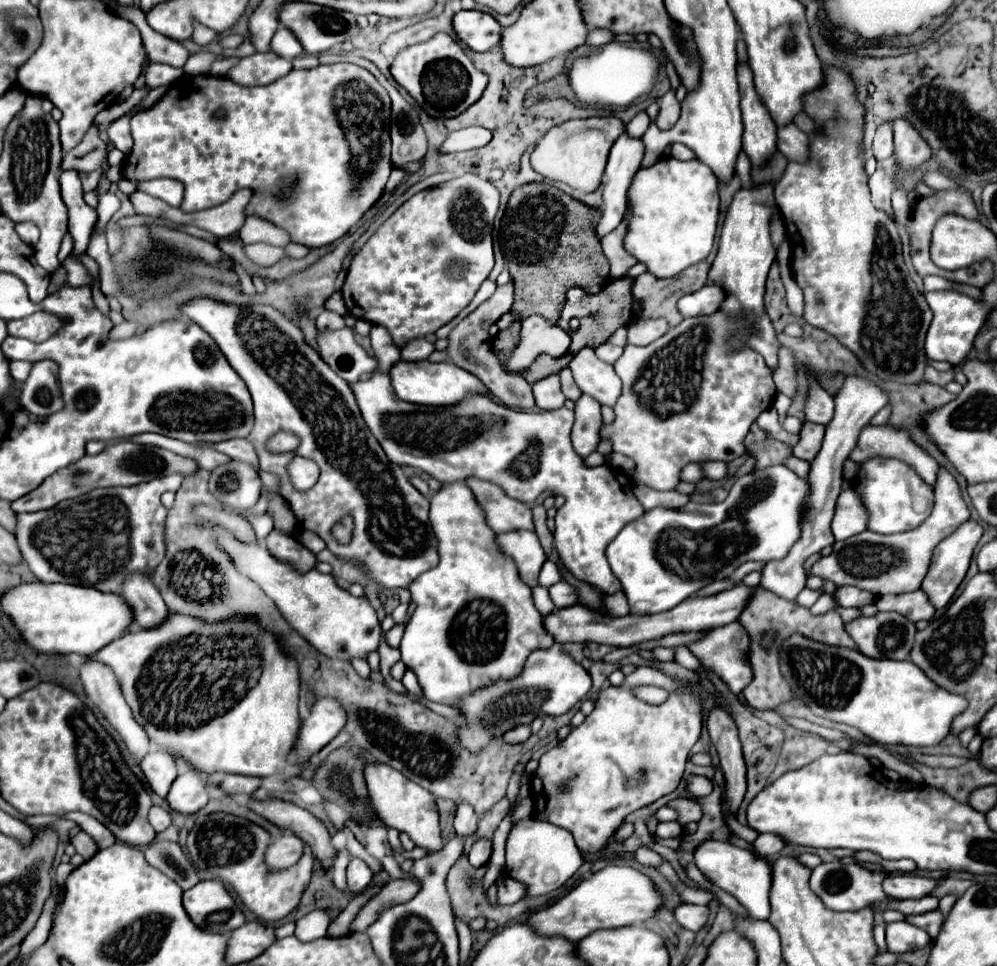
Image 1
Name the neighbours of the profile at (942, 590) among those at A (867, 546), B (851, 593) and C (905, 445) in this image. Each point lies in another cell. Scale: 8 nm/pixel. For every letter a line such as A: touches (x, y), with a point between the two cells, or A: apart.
A: touches (935, 547)
B: apart
C: apart

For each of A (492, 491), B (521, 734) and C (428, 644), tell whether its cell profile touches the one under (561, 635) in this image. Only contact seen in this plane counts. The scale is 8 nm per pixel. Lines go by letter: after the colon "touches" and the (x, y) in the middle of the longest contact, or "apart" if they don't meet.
A: apart
B: apart
C: touches (546, 630)

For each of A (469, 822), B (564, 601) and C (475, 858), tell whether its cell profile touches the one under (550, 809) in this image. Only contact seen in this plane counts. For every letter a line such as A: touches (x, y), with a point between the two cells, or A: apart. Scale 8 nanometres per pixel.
A: apart
B: apart
C: apart

